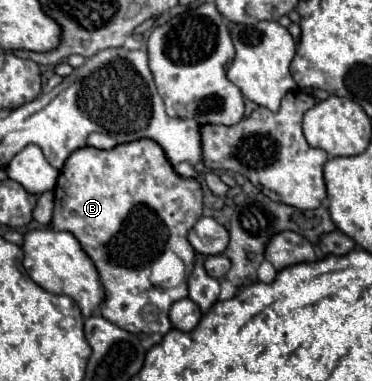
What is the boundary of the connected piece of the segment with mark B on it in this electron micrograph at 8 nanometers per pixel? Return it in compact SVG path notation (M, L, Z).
M137 140L119 144L111 150L97 150L89 146L75 150L61 168L53 194L55 212L51 228L71 232L99 272L99 280L105 290L105 300L99 306L99 314L133 334L167 334L171 330L169 308L173 302L185 298L187 290L163 290L153 286L149 280L149 266L163 250L173 250L185 262L187 274L191 274L195 250L187 240L187 232L195 226L203 212L203 192L199 182L175 174L163 148L157 142Z

